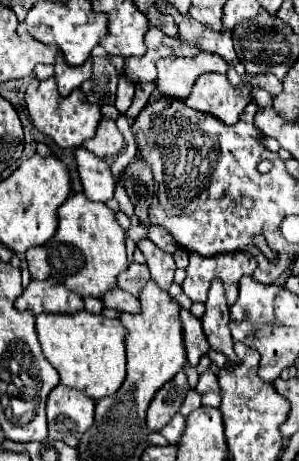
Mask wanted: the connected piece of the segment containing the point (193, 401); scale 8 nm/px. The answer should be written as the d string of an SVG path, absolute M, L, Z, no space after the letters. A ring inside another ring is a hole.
M190 390L188 392L188 396L186 396L186 400L184 400L184 404L182 404L182 410L180 410L180 414L184 414L184 416L188 416L192 410L196 410L200 406L200 396L196 394L196 390Z

